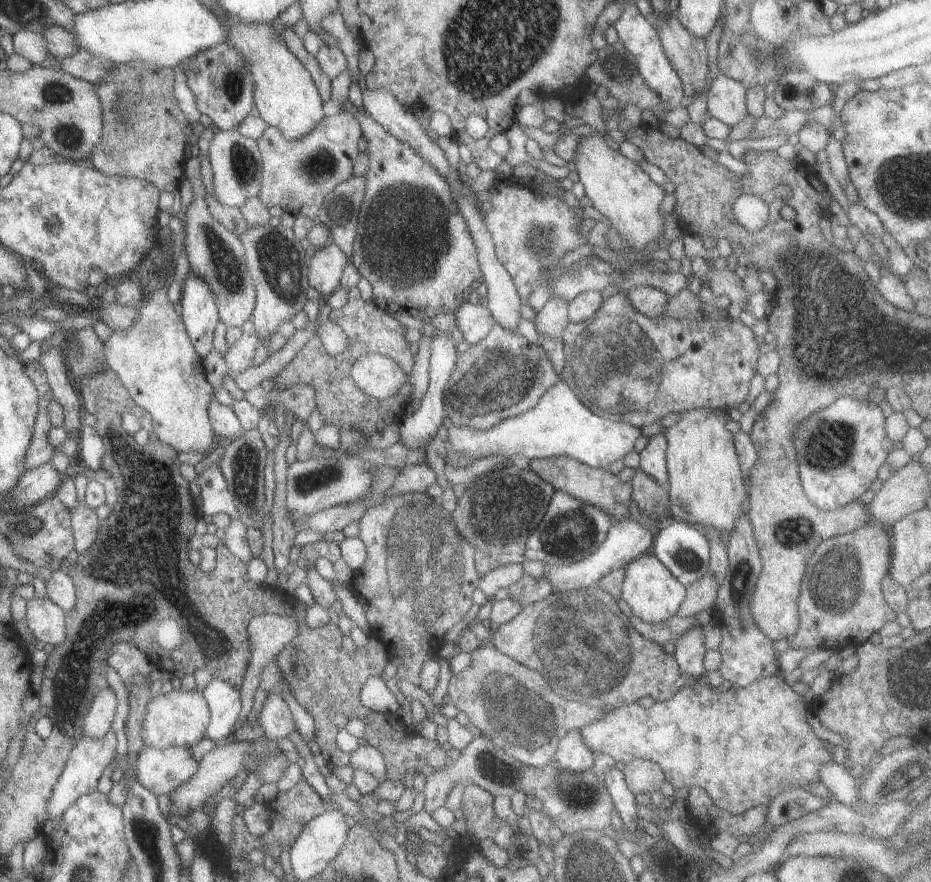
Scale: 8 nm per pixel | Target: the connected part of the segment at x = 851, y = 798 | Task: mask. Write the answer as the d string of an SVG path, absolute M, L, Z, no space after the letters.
M834 761L821 764L818 782L821 782L826 788L828 795L833 796L837 802L841 804L849 804L849 806L857 806L855 804L855 783L858 781L854 779L851 773L842 765Z

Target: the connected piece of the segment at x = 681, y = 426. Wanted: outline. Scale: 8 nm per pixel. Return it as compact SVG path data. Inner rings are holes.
M696 408L679 413L679 420L664 428L666 440L665 466L667 473L667 490L669 519L709 526L717 532L729 532L733 522L744 513L747 506L746 487L739 470L737 455L733 446L732 433L725 428L726 414L715 414L712 408Z

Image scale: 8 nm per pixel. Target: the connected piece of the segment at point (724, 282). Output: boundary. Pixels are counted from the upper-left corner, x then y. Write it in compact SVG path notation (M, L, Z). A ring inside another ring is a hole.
M699 257L691 258L686 263L685 269L689 269L691 275L697 276L701 280L701 285L707 286L715 298L719 295L726 296L729 299L729 306L726 308L727 316L738 320L748 292L743 290L741 280L735 276L735 271L711 268L707 260Z

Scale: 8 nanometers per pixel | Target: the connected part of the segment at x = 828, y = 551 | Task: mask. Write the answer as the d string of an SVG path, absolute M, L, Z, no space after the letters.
M869 520L851 532L832 536L815 548L797 596L798 627L786 638L789 649L823 648L838 652L845 646L856 647L895 619L896 614L883 600L880 588L889 570L889 539L888 530Z

